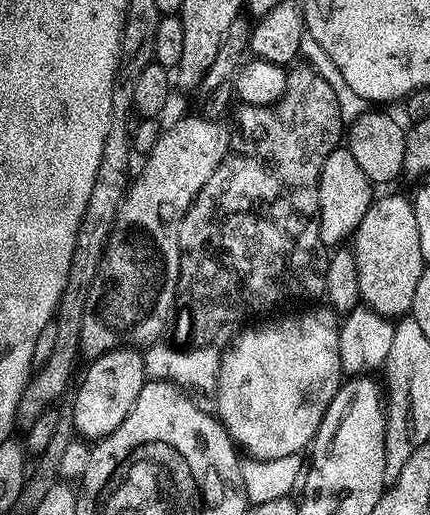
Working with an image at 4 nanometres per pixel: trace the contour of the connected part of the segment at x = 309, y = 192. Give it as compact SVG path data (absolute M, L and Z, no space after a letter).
M293 65L288 68L285 77L285 92L283 97L279 97L279 101L275 101L269 107L250 107L248 105L241 105L236 108L237 111L237 131L235 127L235 138L231 143L231 150L228 155L226 155L225 160L220 163L215 169L215 173L211 173L211 177L207 177L207 185L203 185L203 189L199 189L199 193L193 199L192 207L185 210L185 216L181 222L181 228L179 229L179 249L181 250L181 276L177 282L177 293L180 302L183 304L185 302L185 307L189 310L189 323L193 326L193 340L192 342L198 347L210 347L212 345L220 344L220 339L224 337L228 331L236 332L238 328L242 326L246 321L244 319L249 319L252 315L261 315L264 311L273 311L276 309L280 303L301 303L304 299L321 299L325 294L325 278L327 277L327 265L329 264L330 252L327 250L325 243L321 240L321 234L319 233L319 177L321 176L321 170L323 169L323 161L327 161L327 157L330 153L335 150L338 146L337 143L342 142L343 139L343 122L339 113L339 101L336 100L335 91L331 89L331 85L327 83L316 72L316 69L308 66L302 65L302 67L297 67L298 65Z

